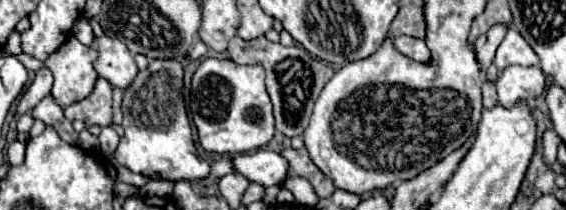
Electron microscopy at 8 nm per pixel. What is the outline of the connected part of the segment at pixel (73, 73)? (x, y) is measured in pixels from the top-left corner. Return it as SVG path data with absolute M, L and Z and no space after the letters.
M70 37L64 47L50 55L46 67L54 75L52 97L62 107L82 101L92 93L98 79L98 73L94 69L96 59L96 47L86 47L76 37Z

